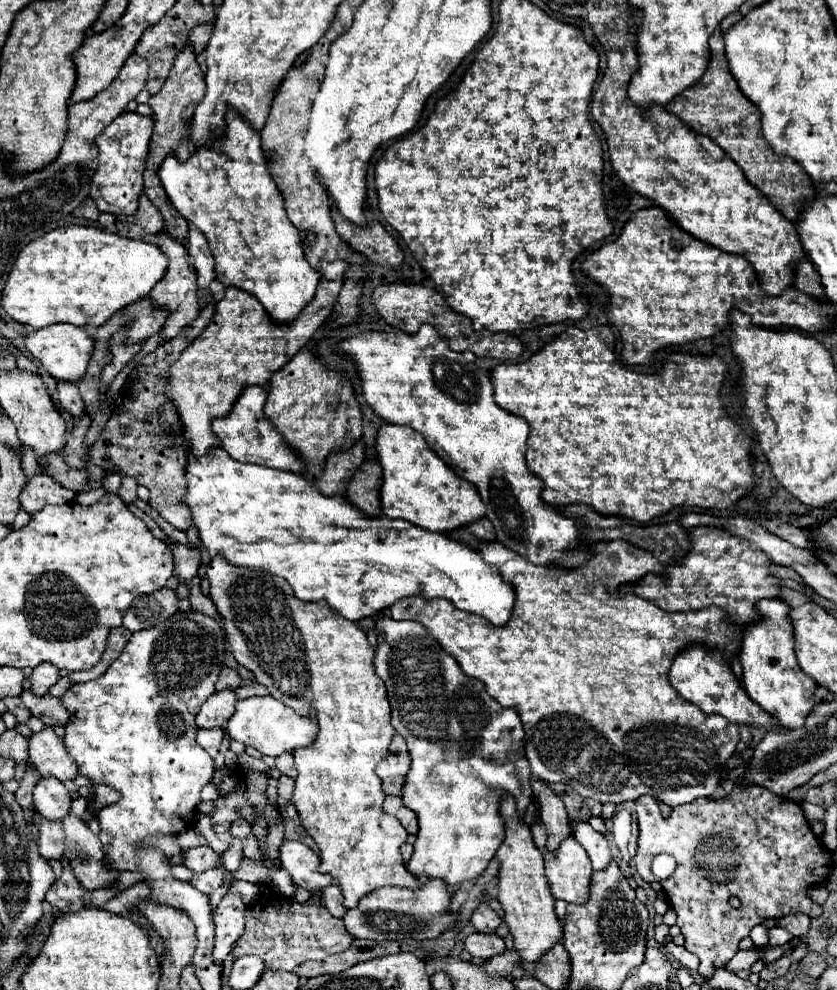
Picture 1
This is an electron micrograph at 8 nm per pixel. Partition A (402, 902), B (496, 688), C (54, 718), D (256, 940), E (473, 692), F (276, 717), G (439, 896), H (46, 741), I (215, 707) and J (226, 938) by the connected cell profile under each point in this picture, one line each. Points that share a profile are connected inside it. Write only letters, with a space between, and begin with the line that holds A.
A G
B
C
D
E
F
H
I
J

